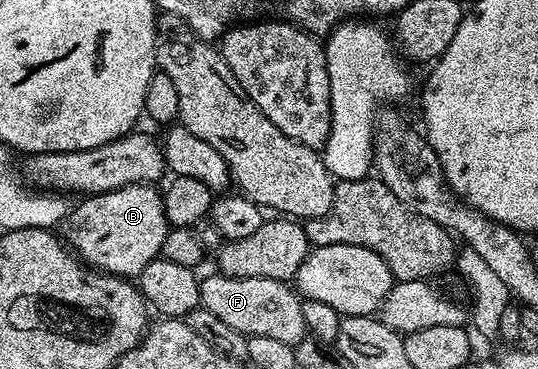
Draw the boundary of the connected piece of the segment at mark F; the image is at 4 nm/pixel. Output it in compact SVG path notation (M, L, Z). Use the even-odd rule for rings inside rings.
M219 273L204 275L200 280L200 306L210 309L230 329L238 329L246 337L274 337L285 345L295 347L308 335L306 320L302 317L302 299L285 280L266 277L226 277Z

